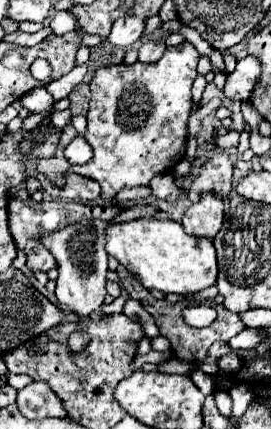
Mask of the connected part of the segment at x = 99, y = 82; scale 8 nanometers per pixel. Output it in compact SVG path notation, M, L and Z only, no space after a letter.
M181 43L177 47L169 47L163 57L153 65L105 65L99 67L89 81L91 89L91 103L89 103L89 115L87 115L87 131L85 137L89 139L89 145L93 149L93 157L85 165L70 165L64 156L64 150L73 141L73 125L67 125L63 129L61 141L57 145L55 154L50 159L37 161L37 171L43 173L57 187L65 183L64 175L68 171L85 175L89 179L95 179L101 185L101 197L113 199L123 187L139 187L149 185L149 181L159 173L169 173L175 169L175 165L185 155L185 139L187 139L187 119L191 115L191 85L197 77L197 61L199 53L191 43Z

